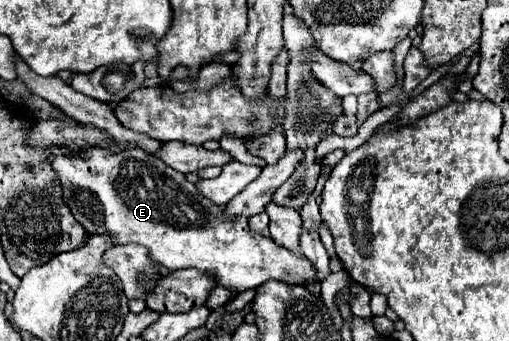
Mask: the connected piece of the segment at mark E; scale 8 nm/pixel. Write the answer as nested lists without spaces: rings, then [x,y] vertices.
[[[18,56],[16,72],[36,96],[48,100],[66,116],[82,124],[96,126],[118,144],[134,146],[120,154],[112,154],[104,148],[90,148],[88,158],[50,158],[52,168],[58,170],[58,178],[62,180],[64,200],[88,234],[106,234],[112,244],[140,244],[156,264],[162,264],[168,270],[196,268],[202,274],[210,274],[218,286],[236,294],[258,288],[268,280],[282,280],[286,284],[322,282],[316,266],[302,252],[292,252],[276,244],[272,238],[250,232],[246,216],[226,218],[222,214],[224,206],[206,200],[196,184],[190,184],[182,172],[166,166],[160,158],[150,156],[156,154],[164,142],[124,128],[110,104],[102,104],[74,92],[58,76],[38,76]]]

